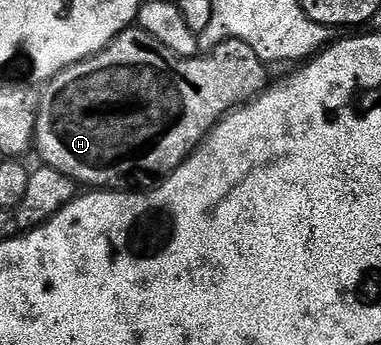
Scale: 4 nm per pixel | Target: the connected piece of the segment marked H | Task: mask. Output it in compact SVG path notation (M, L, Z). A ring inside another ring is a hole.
M133 27L125 33L119 33L107 47L95 53L93 57L74 63L63 69L58 75L54 75L52 80L43 86L40 93L40 106L36 109L35 156L40 156L39 160L54 171L62 171L62 175L69 177L77 186L91 187L96 191L123 190L125 187L131 186L128 185L131 181L142 180L144 173L148 177L160 179L174 172L207 139L212 128L226 114L231 113L237 105L251 101L259 93L264 92L270 84L269 66L260 60L260 56L254 51L254 47L250 47L250 43L242 43L242 39L227 37L222 43L215 45L213 49L201 52L199 54L201 57L184 57L181 61L179 55L174 50L167 49L166 46L167 44L164 41L152 38L147 31Z

